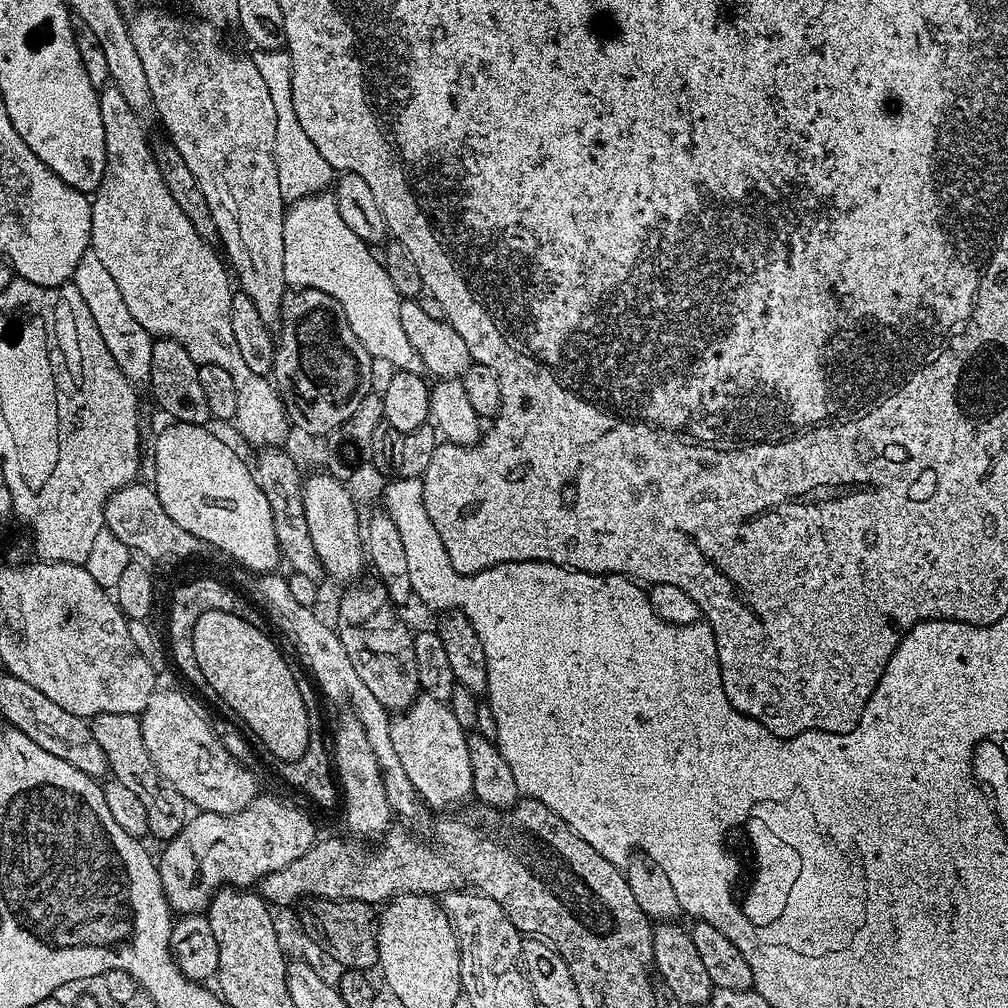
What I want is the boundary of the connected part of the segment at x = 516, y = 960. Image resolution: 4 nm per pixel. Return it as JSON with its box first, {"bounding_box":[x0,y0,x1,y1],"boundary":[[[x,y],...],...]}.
{"bounding_box":[442,890,528,1001],"boundary":[[[455,890],[442,896],[442,907],[457,938],[461,958],[462,996],[467,1001],[472,996],[472,980],[528,980],[524,961],[520,959],[521,932],[518,931],[492,898],[475,890]]]}

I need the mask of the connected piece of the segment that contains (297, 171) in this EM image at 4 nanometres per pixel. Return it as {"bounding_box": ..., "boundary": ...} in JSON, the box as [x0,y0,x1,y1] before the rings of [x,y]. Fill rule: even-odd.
{"bounding_box":[270,90,334,202],"boundary":[[[273,90],[270,94],[275,111],[274,165],[277,166],[278,183],[285,202],[295,202],[307,196],[317,195],[329,187],[334,180],[334,171],[329,162],[322,158],[318,146],[310,142],[302,122],[298,122],[295,95],[291,90]],[[296,180],[316,180],[313,184],[299,184]]]}

